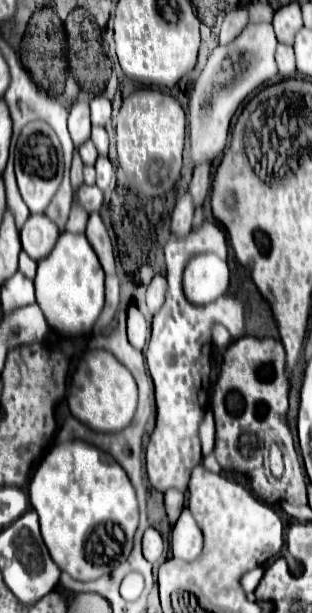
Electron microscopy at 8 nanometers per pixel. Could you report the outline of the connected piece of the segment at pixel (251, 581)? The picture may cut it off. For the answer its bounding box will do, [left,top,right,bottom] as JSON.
[242,568,262,594]

